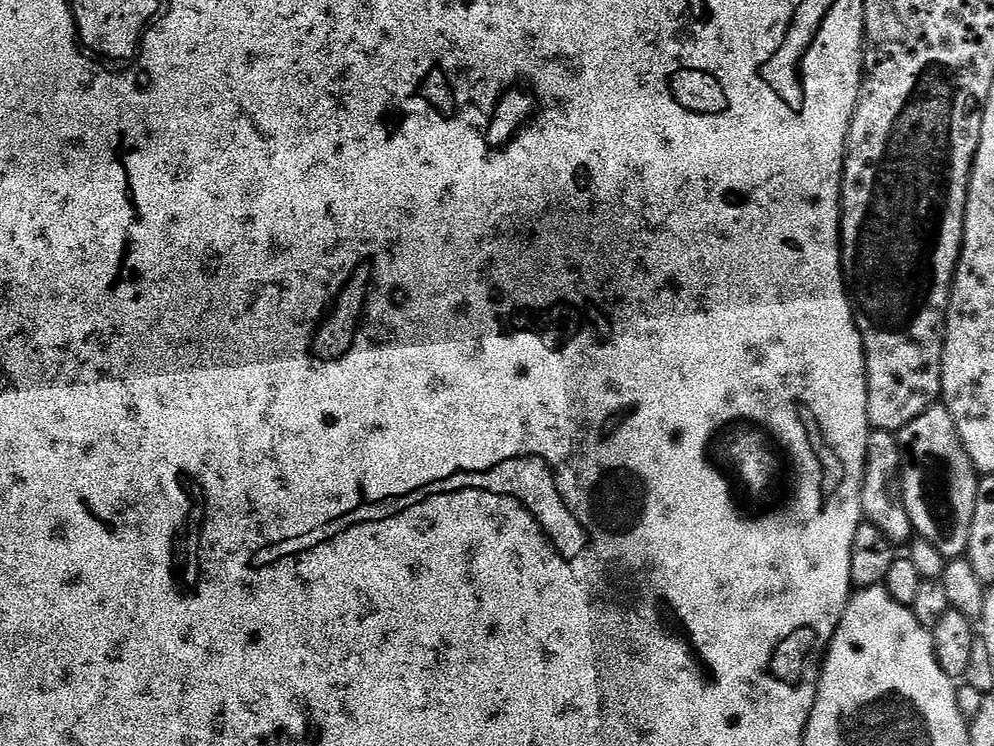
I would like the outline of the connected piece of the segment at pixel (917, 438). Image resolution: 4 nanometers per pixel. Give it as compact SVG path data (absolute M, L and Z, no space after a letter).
M937 402L925 410L914 422L900 429L898 433L900 445L900 467L902 480L904 476L904 492L902 499L904 508L910 514L912 531L919 539L926 540L941 552L945 558L960 558L967 553L970 538L970 522L974 514L978 473L972 467L970 458L962 446L956 433L954 418L950 418L948 409Z

